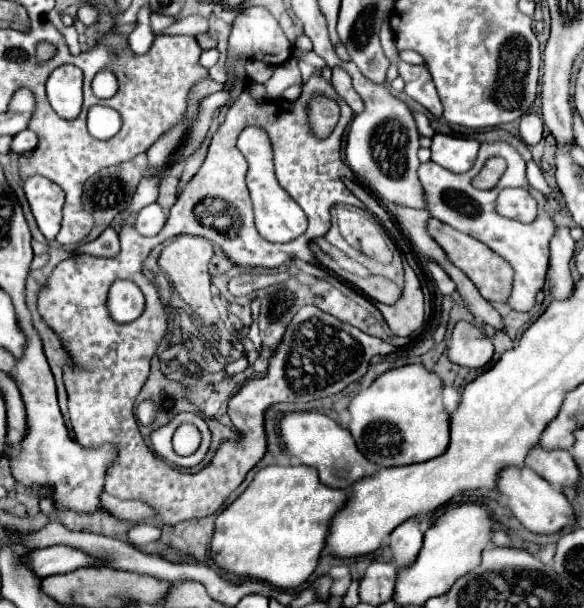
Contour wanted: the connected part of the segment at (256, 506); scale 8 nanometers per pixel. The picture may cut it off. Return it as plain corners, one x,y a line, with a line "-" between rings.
269,465
255,473
251,485
215,519
215,535
211,541
213,561
233,573
247,575
259,581
267,581
273,587
291,589
307,581
315,571
321,551
325,549
325,539
329,535
331,519
335,511
341,511
347,503
349,491
331,489
323,485
317,477
317,471
307,465

